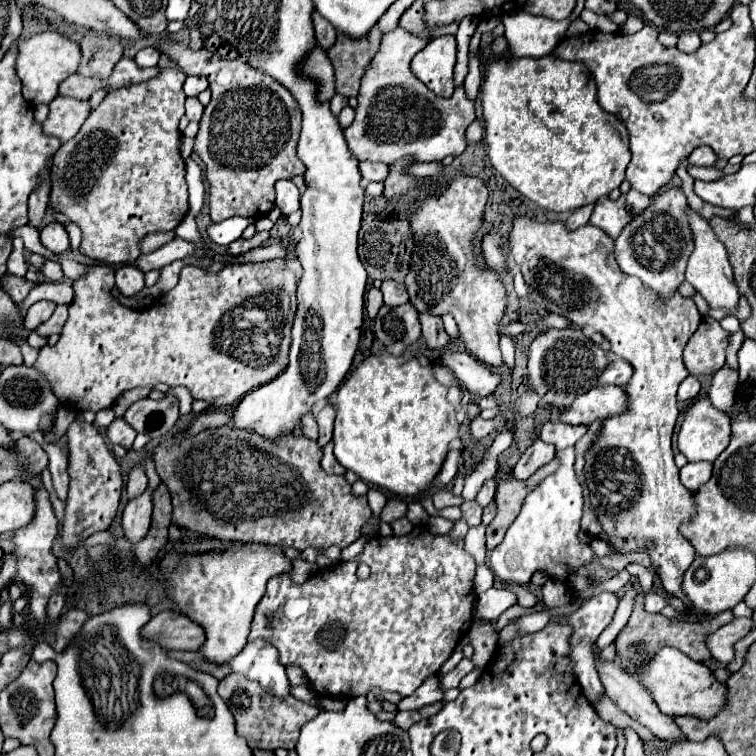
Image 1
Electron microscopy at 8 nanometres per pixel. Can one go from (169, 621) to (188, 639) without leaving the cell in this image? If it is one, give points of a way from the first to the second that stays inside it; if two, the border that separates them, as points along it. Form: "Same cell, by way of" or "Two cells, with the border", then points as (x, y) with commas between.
Same cell, by way of (180, 631)

